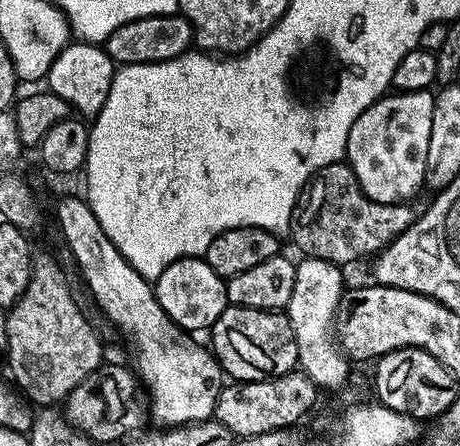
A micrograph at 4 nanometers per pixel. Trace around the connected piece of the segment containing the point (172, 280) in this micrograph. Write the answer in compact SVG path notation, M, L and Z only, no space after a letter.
M187 256L168 264L158 278L153 279L154 298L164 308L171 322L183 332L209 331L214 322L226 310L226 284L223 278L206 263L205 257Z

